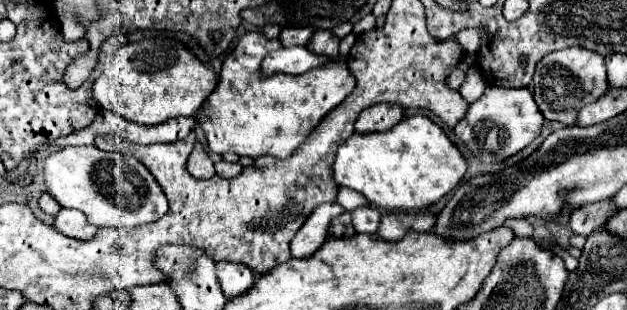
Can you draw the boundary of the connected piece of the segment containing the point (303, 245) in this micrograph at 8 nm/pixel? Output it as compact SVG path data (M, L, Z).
M322 203L320 207L316 207L316 211L306 219L304 227L300 227L300 231L296 233L296 237L290 243L292 257L294 259L312 257L326 241L326 231L328 231L330 219L340 213L344 213L344 207L340 207L338 203Z

